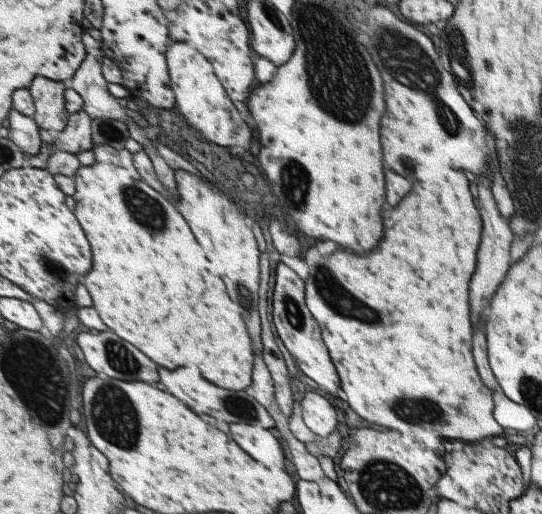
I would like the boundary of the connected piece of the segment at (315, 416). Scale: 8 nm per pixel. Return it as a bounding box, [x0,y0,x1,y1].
[301,393,338,437]

